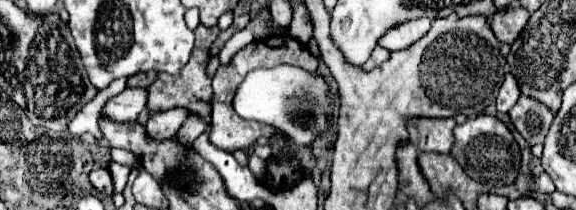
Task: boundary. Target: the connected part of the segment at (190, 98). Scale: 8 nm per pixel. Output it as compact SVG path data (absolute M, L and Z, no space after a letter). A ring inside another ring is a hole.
M198 26L196 30L196 44L194 44L194 52L188 60L188 64L180 70L178 76L158 76L156 78L156 88L150 86L148 90L156 92L156 96L164 96L164 102L148 102L148 110L150 112L160 112L160 110L170 110L170 108L176 108L176 106L184 106L188 108L190 112L196 112L200 114L206 122L210 122L210 78L206 76L206 64L208 64L208 50L212 46L212 42L216 40L218 36L218 26L214 28L206 28L206 26Z

